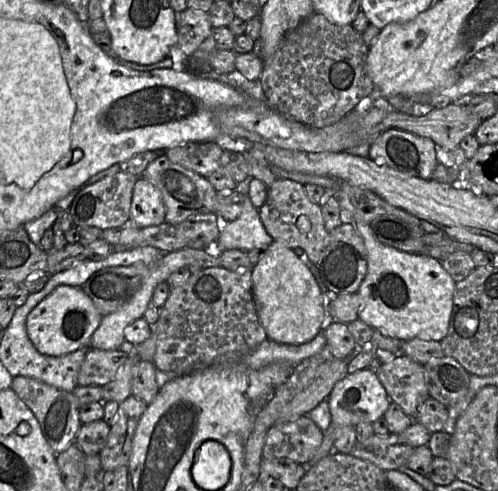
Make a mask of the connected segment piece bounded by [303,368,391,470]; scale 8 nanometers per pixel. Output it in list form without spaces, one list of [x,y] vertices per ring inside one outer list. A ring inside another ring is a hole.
[[[366,368],[348,374],[345,378],[340,380],[331,391],[328,397],[328,403],[332,422],[330,427],[325,432],[323,432],[324,440],[315,453],[313,459],[308,464],[303,464],[306,470],[326,456],[336,453],[333,450],[336,428],[345,426],[356,427],[361,422],[375,422],[376,420],[384,416],[391,403],[391,400],[384,386],[380,382],[377,373],[374,373]]]

